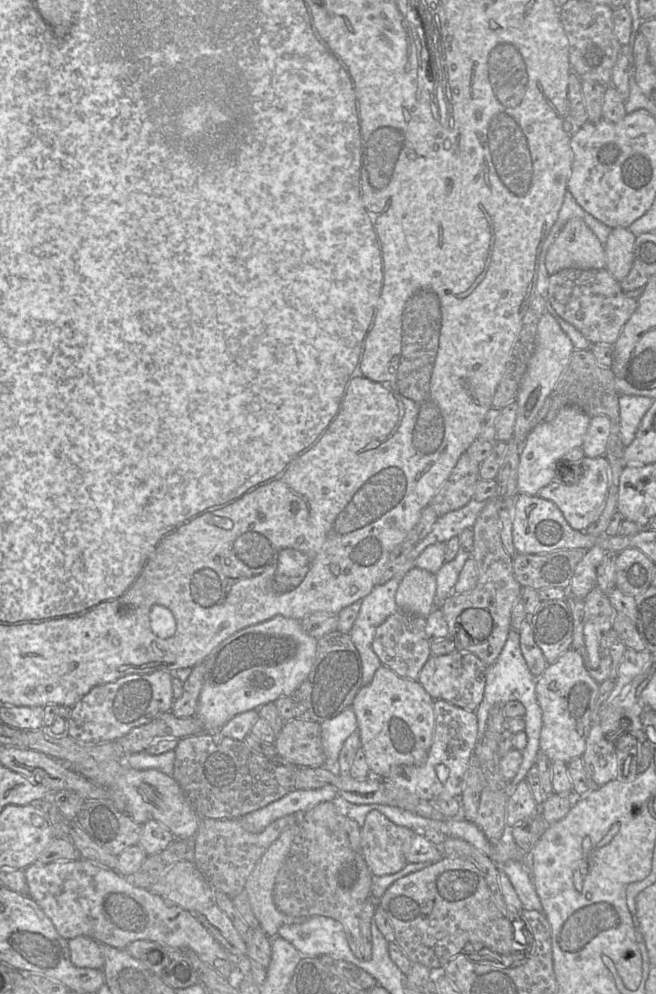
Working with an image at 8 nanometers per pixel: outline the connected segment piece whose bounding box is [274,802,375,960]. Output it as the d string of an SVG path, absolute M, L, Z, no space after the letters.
M324 802L303 813L300 831L276 879L274 901L279 910L296 918L322 915L339 921L344 926L348 944L355 957L368 960L363 958L360 922L375 875L371 872L362 852L352 847L348 835L348 822L345 822L340 812L342 813L342 809L333 802Z

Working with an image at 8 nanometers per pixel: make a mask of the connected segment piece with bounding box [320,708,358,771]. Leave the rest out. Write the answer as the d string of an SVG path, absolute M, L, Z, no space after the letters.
M348 708L337 716L320 723L320 727L321 742L326 757L322 767L334 771L344 742L351 734L357 732L356 715L351 708Z

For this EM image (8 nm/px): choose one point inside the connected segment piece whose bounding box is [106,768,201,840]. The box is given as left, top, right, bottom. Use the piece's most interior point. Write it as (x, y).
(144, 795)

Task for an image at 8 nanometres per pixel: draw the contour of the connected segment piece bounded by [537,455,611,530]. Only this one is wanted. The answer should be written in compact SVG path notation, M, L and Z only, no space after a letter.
M605 455L583 458L574 465L569 476L543 487L537 496L557 505L569 525L575 530L586 530L600 517L607 500L611 465Z

